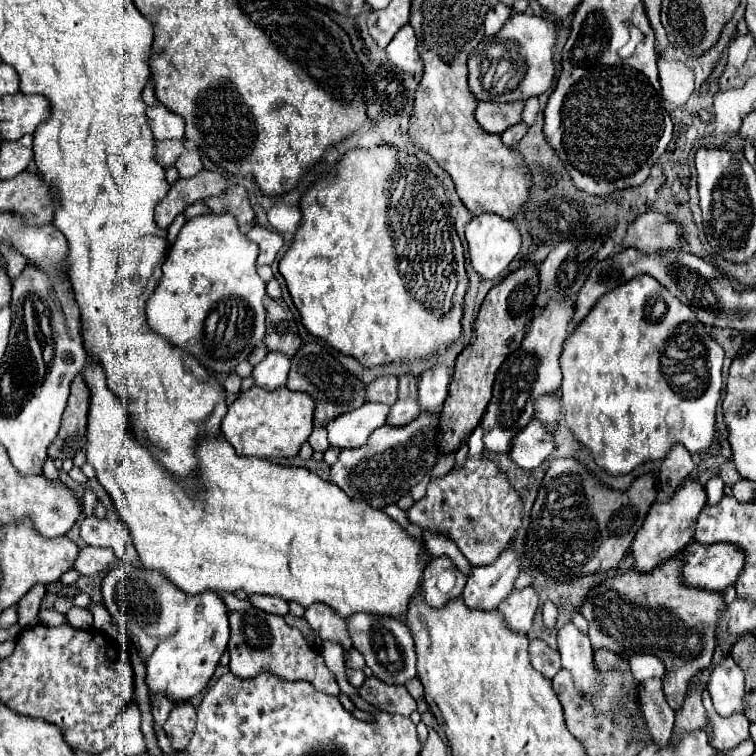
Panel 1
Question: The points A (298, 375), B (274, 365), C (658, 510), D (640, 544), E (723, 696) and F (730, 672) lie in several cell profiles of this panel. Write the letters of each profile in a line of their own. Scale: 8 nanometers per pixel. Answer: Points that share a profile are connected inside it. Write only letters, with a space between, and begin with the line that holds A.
A
B
C D
E F

